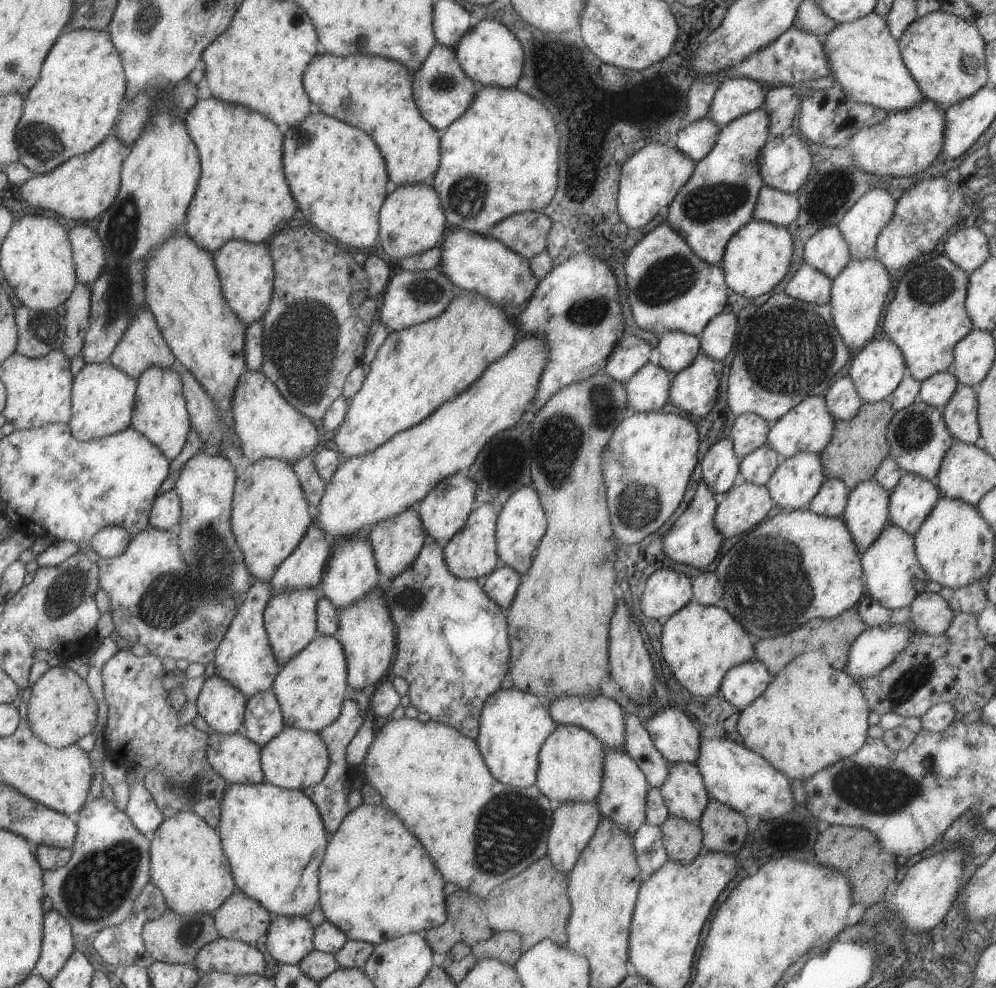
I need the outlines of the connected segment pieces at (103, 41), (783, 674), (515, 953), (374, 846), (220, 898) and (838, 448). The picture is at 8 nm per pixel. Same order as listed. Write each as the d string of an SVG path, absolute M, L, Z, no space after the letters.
M77 29L59 34L41 63L39 80L23 97L23 112L14 134L18 161L31 175L42 175L68 158L91 152L113 130L125 92L121 59L106 29Z
M820 651L801 653L792 658L751 704L740 710L736 729L742 744L762 756L789 780L801 781L818 770L855 754L868 737L868 704L857 680L845 671L834 669Z
M513 931L494 932L488 939L474 942L470 949L477 961L494 958L512 967L522 953L519 933Z
M361 803L349 811L337 830L328 837L318 866L318 903L324 918L348 939L376 945L407 933L422 933L446 921L445 884L423 845L406 829L397 815L385 805Z
M177 811L163 819L163 822L149 836L150 841L150 881L160 890L166 908L178 915L213 912L233 891L229 861L222 851L217 830L191 811Z
M885 398L874 403L863 401L853 418L834 421L831 438L818 454L825 478L838 478L850 491L860 482L873 479L881 461L890 454L884 434L893 413L889 398Z

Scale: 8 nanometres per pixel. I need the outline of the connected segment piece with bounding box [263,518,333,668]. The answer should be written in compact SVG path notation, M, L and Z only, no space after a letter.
M312 521L294 551L279 564L269 584L272 595L263 611L264 629L269 646L280 666L295 656L317 634L316 604L322 594L318 590L318 580L327 562L333 541L328 539L323 529Z

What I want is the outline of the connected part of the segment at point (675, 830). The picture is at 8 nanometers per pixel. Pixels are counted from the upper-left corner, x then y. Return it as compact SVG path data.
M669 815L659 827L662 845L671 861L691 862L704 845L701 827L695 821Z

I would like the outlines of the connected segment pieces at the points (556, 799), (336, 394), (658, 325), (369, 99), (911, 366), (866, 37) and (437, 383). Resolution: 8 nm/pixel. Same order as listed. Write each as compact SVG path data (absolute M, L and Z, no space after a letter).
M557 725L538 752L535 785L554 805L565 801L593 801L600 790L604 746L588 730Z
M305 225L298 227L286 226L278 233L275 233L269 243L268 249L273 263L274 277L273 277L273 292L269 306L265 310L264 315L260 318L262 322L262 349L263 349L263 362L261 372L275 385L275 388L280 392L280 395L290 404L295 410L298 410L303 416L309 420L318 423L325 414L329 405L336 399L341 397L341 389L345 376L353 370L355 366L361 363L362 356L368 341L368 335L371 331L370 327L372 322L376 319L377 310L379 309L379 302L371 296L365 297L364 301L356 308L349 305L349 294L356 290L367 291L369 286L369 279L362 265L355 263L352 254L347 250L341 250L339 246L323 240L321 236L317 235L317 231L308 228Z
M667 222L655 226L625 262L627 298L636 325L657 336L679 331L699 337L707 322L727 306L727 286L719 264L701 260Z
M317 54L305 67L302 84L309 100L318 110L341 122L367 132L379 148L386 166L387 178L395 186L421 183L437 170L440 161L440 135L417 110L412 97L411 78L405 66L387 58L371 55L353 55L337 58L331 54Z
M937 252L937 254L933 253L928 256L928 260L923 264L909 268L895 286L895 294L893 294L891 302L887 304L887 310L883 316L883 336L899 347L907 374L919 382L932 374L951 369L955 343L974 328L964 307L967 285L968 275L955 266L948 256Z
M874 11L851 22L836 23L820 39L834 83L855 102L891 113L910 109L924 98L903 64L898 42L891 36L886 20Z
M459 290L436 317L386 334L372 362L366 366L362 385L352 396L345 418L334 432L333 442L340 458L371 452L396 432L419 424L440 404L462 393L491 362L502 357L517 339L517 324L511 322L499 305L475 292Z

